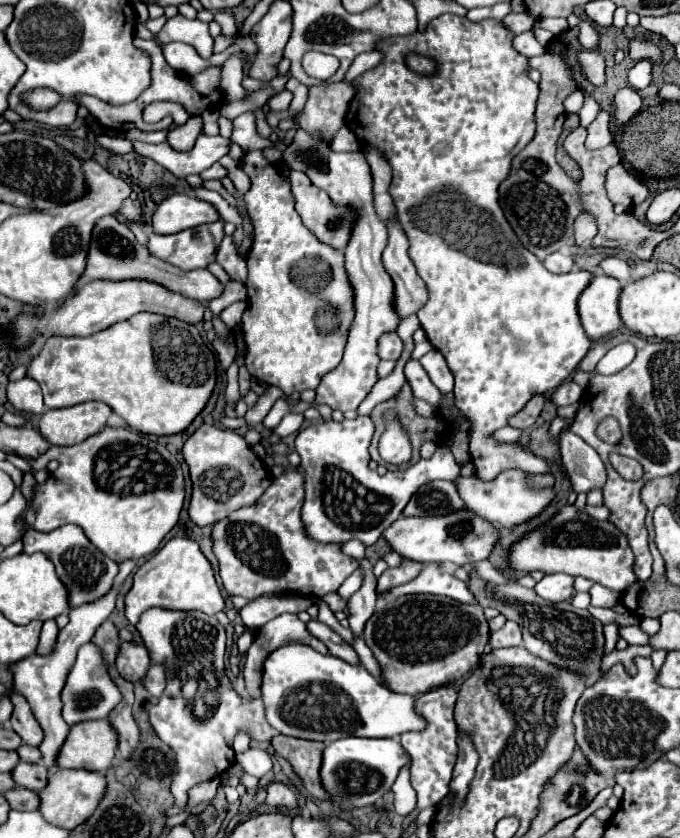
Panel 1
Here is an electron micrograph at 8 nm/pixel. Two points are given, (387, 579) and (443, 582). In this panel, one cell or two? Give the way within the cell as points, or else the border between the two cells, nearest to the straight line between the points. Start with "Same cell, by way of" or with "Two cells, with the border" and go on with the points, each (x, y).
Two cells, with the border (425, 564), (425, 567), (416, 578), (403, 585), (393, 586), (388, 591), (387, 598), (428, 594), (448, 596), (465, 604), (477, 603)

